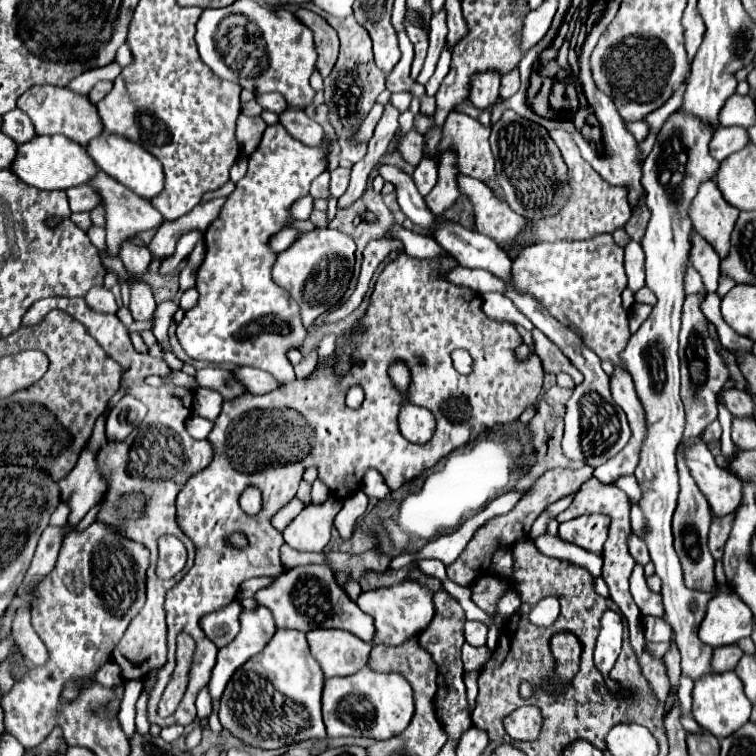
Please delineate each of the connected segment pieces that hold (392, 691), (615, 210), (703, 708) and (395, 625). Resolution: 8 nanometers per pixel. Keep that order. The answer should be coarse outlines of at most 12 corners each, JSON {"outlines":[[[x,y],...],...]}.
{"outlines":[[[370,667],[326,679],[328,737],[388,739],[414,713],[412,687]],[[548,131],[572,195],[554,217],[528,221],[506,253],[590,239],[630,217],[626,189],[582,159],[570,133]],[[734,671],[694,681],[692,717],[724,739],[750,721]],[[402,581],[364,591],[372,645],[400,645],[434,615],[432,591]]]}

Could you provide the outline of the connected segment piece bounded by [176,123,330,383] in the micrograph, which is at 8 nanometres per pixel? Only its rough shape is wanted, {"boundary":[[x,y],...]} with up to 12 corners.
{"boundary":[[268,125],[206,229],[176,337],[188,357],[292,381],[306,329],[268,237],[328,169]]}

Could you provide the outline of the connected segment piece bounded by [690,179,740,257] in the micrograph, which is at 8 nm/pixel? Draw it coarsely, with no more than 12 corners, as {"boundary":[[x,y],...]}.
{"boundary":[[712,179],[698,187],[690,221],[720,257],[730,249],[738,209]]}

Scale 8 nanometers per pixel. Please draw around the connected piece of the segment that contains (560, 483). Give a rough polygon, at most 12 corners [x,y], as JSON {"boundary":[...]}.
{"boundary":[[550,469],[510,513],[484,523],[448,579],[472,585],[488,573],[498,541],[526,539],[538,515],[592,477],[580,469]]}

